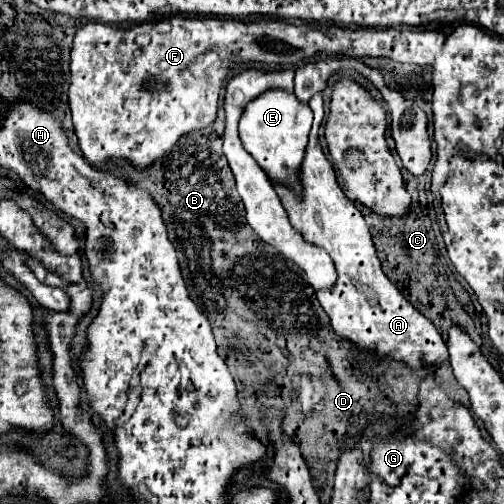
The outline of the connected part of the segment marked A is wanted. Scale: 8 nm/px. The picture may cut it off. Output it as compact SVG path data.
M315 93L309 99L309 107L315 113L315 121L313 121L303 163L299 167L301 195L285 187L283 183L275 183L275 181L271 183L283 207L287 209L289 219L293 221L293 227L301 231L301 235L309 243L323 247L333 259L337 281L329 289L317 291L317 299L321 307L331 317L331 325L335 333L339 337L349 339L363 351L369 351L377 357L391 355L397 361L405 361L411 369L419 369L423 363L429 363L429 365L445 363L449 359L445 341L441 339L435 325L427 317L423 317L381 271L381 261L375 253L369 227L361 211L355 207L355 203L345 197L343 189L337 183L333 165L327 161L319 145L317 131L323 121L321 93Z

